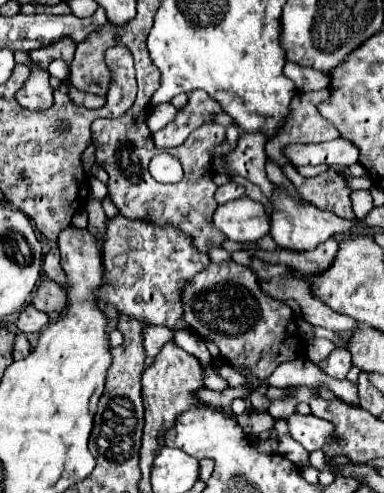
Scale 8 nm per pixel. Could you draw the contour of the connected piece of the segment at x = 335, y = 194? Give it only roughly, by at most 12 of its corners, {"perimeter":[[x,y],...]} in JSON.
{"perimeter":[[282,167],[302,199],[344,219],[354,217],[350,189],[328,169],[314,179]]}

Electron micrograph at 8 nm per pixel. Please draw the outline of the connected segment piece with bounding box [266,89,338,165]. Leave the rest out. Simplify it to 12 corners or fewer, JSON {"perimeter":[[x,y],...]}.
{"perimeter":[[329,89],[302,94],[290,103],[282,131],[266,143],[266,155],[278,155],[288,143],[336,139],[334,125],[316,109]]}

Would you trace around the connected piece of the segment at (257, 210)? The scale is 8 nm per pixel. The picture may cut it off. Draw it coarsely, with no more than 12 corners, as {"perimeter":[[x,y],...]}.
{"perimeter":[[262,203],[220,205],[214,225],[230,241],[256,243],[270,231]]}

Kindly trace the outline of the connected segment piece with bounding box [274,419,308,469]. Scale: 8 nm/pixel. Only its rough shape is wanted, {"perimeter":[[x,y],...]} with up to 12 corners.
{"perimeter":[[276,419],[278,453],[306,469],[308,453],[291,437],[286,419]]}

